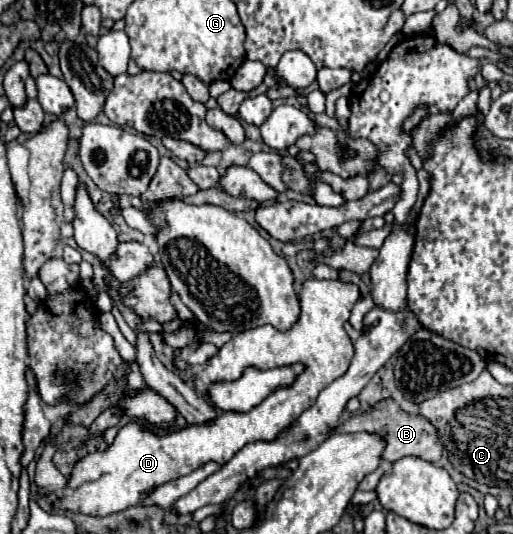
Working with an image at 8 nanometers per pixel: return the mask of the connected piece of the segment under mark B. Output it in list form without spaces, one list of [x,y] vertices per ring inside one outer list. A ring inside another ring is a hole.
[[[382,399],[378,401],[368,413],[356,413],[350,421],[344,421],[336,433],[358,433],[358,431],[370,431],[370,433],[382,433],[386,435],[386,449],[382,459],[394,463],[396,459],[402,459],[406,455],[418,455],[430,463],[438,461],[446,447],[440,443],[440,437],[436,433],[436,427],[418,413],[408,413],[400,409],[400,405],[394,399]]]

